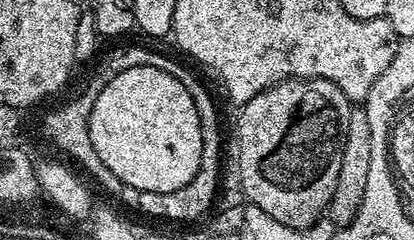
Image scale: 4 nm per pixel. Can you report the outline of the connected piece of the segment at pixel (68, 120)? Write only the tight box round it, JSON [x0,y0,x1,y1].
[45,48,220,216]

